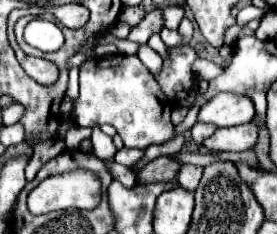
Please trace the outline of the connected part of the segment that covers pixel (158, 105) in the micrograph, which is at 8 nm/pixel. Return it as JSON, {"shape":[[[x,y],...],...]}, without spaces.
{"shape":[[[114,54],[106,58],[106,64],[104,60],[98,60],[98,64],[80,66],[80,96],[74,102],[74,110],[72,110],[72,120],[76,126],[94,128],[94,126],[110,124],[116,128],[126,148],[144,150],[150,144],[164,144],[174,138],[174,124],[170,122],[170,112],[172,112],[172,102],[160,96],[160,88],[156,88],[154,76],[144,68],[144,64],[136,56]]]}

